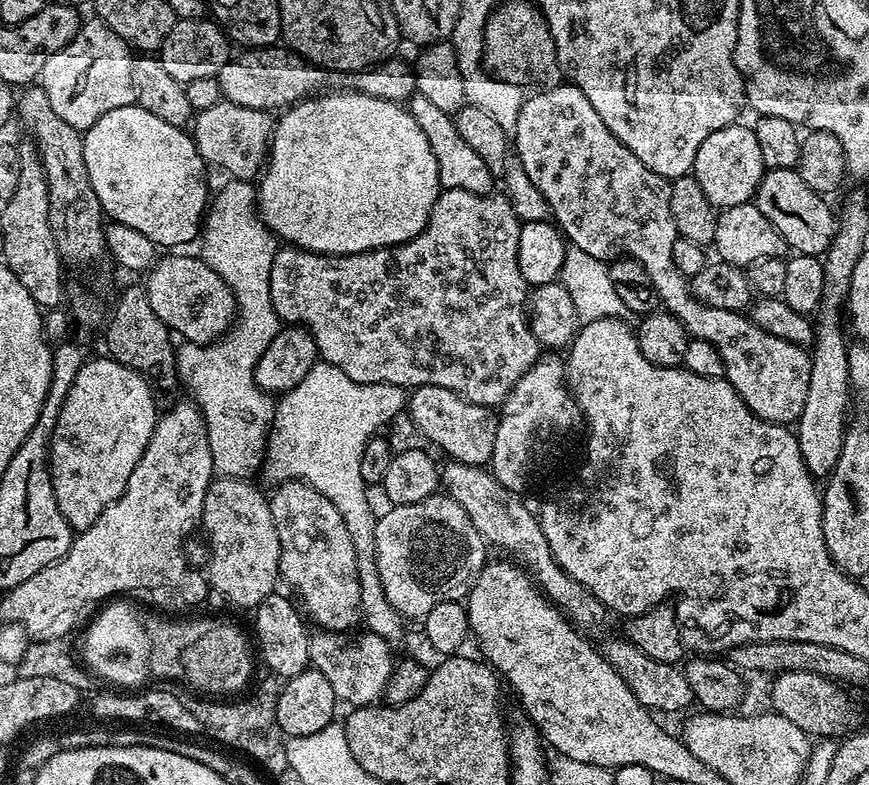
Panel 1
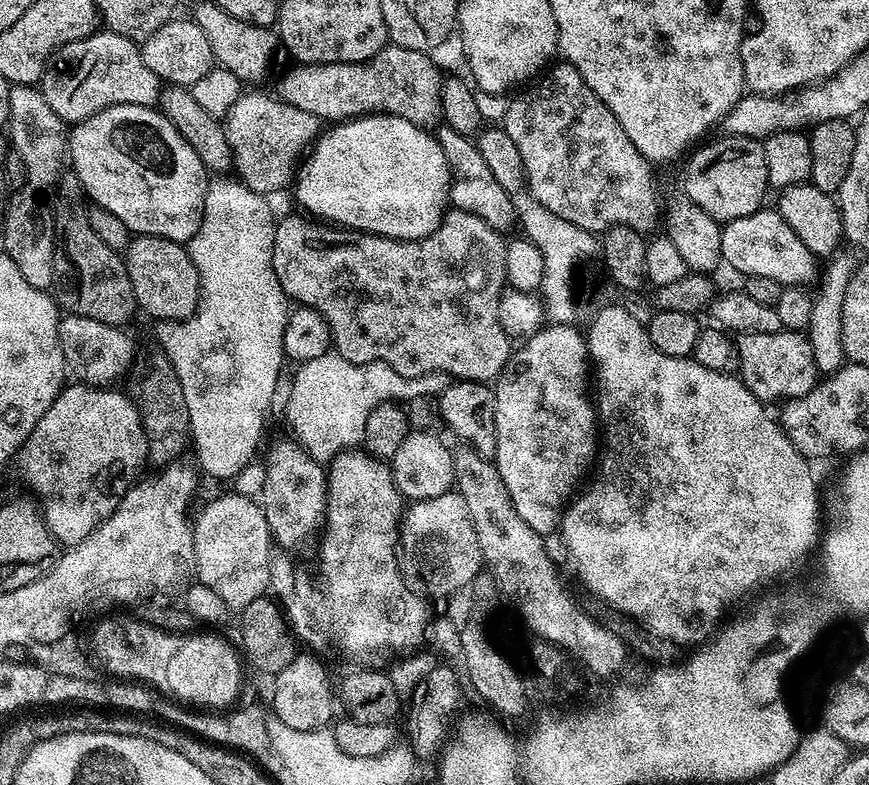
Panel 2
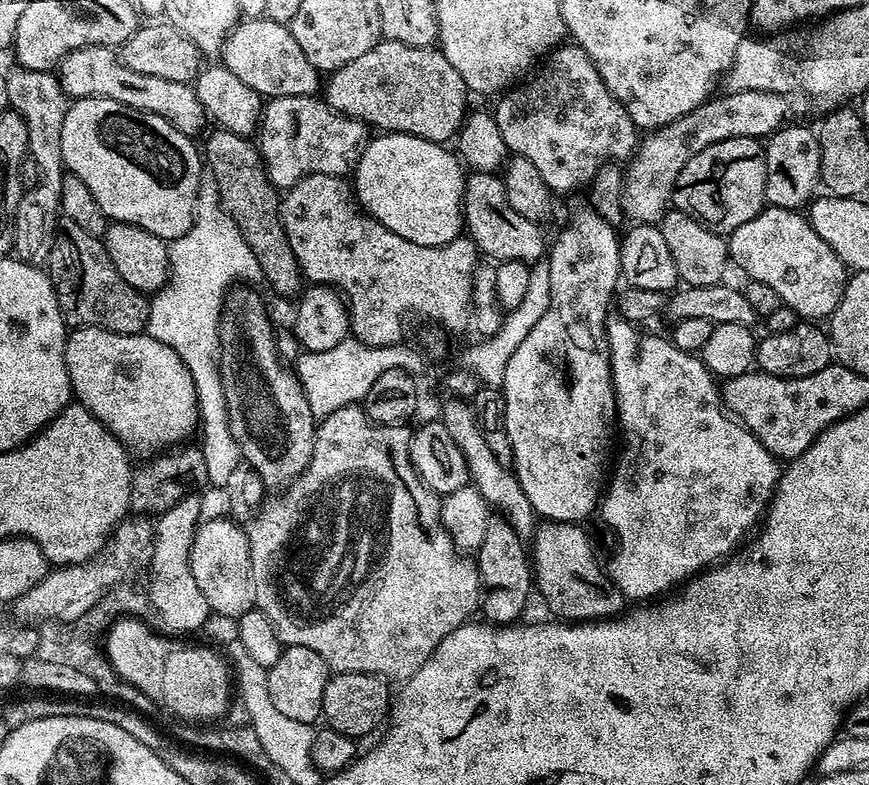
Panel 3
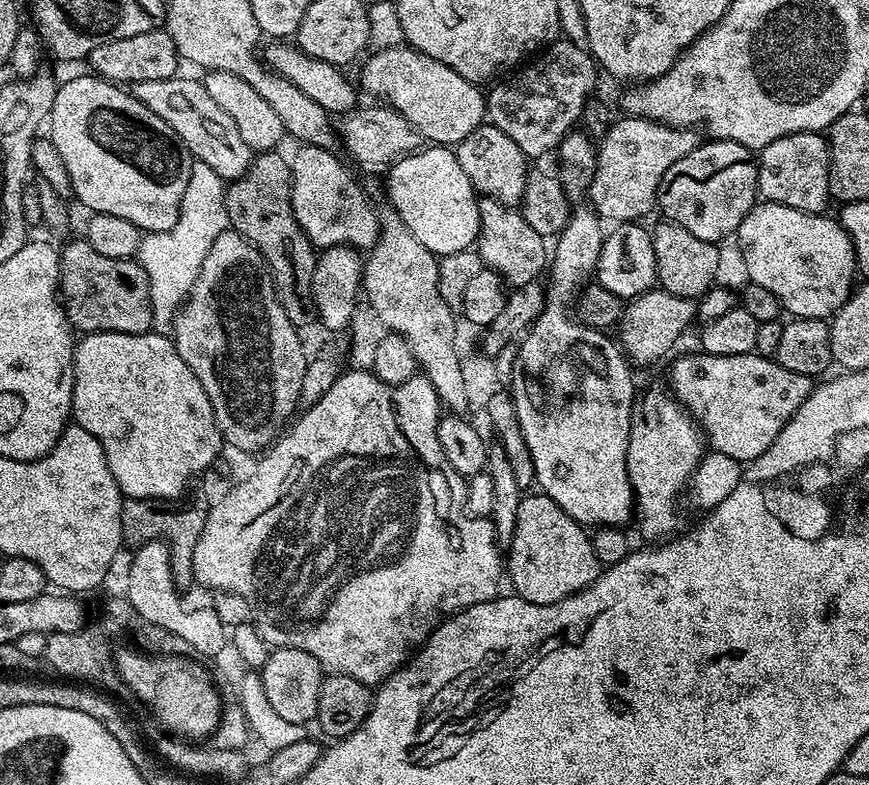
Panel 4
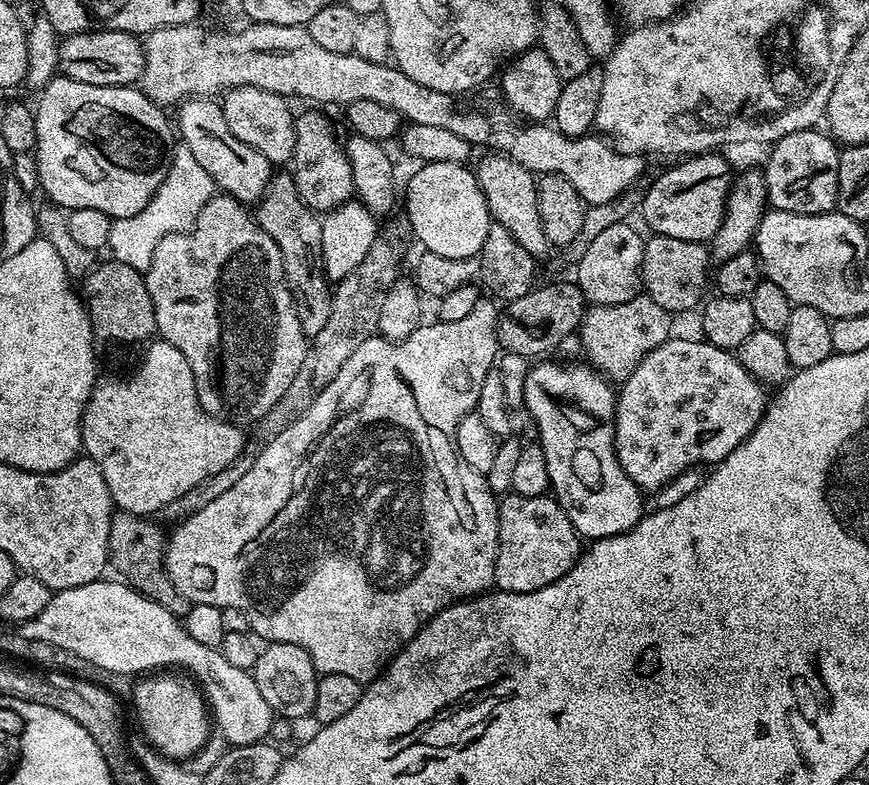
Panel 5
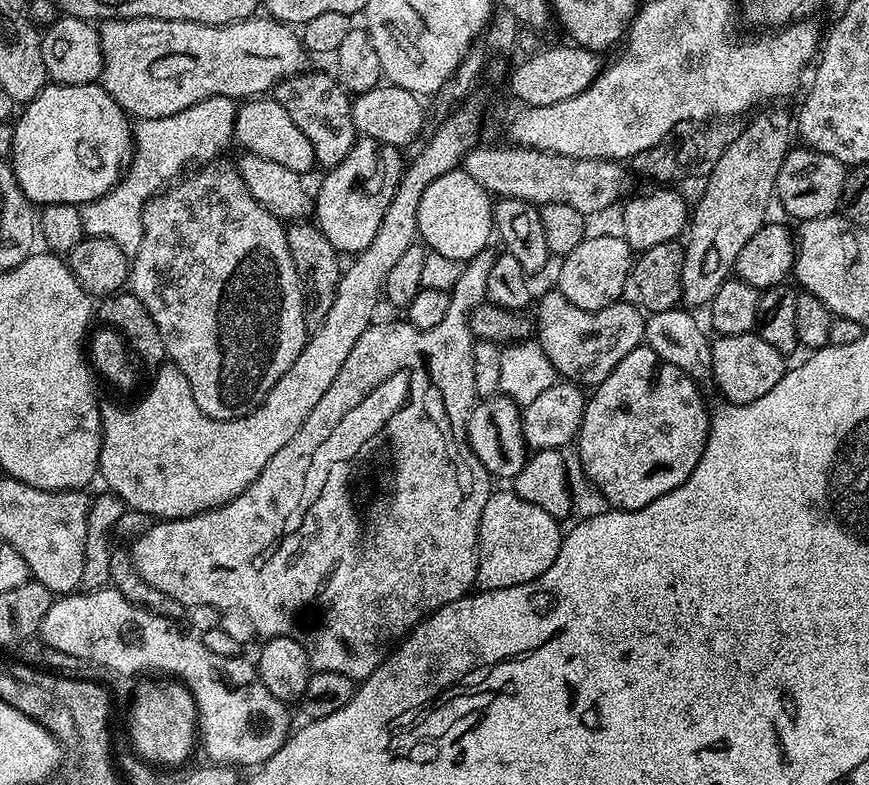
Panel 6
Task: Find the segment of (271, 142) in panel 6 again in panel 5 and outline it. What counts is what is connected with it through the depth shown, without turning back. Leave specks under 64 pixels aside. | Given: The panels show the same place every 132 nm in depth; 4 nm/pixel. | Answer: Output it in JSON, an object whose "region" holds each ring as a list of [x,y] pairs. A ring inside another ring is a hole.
{"region":[[[254,86],[230,88],[223,93],[222,107],[226,126],[238,142],[246,142],[246,146],[254,146],[262,158],[266,158],[274,166],[287,165],[294,154],[296,145],[296,116],[287,99],[270,90],[262,90]]]}

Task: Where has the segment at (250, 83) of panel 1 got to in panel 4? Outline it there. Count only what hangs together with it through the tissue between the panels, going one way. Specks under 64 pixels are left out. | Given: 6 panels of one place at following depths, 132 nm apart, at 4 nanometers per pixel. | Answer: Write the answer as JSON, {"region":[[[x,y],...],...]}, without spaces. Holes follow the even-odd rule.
{"region":[[[401,46],[373,51],[371,55],[363,61],[359,87],[364,87],[372,96],[385,96],[392,109],[402,114],[429,145],[458,145],[466,134],[474,134],[478,125],[485,123],[485,93],[450,66],[430,58],[430,54],[422,54],[411,46]]]}

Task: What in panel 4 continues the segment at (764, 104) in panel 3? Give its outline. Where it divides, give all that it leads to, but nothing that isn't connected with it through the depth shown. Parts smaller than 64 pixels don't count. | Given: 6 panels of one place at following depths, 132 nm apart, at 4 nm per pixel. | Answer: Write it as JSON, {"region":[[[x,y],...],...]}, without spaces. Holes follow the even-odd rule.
{"region":[[[621,115],[598,142],[596,169],[587,195],[596,215],[604,222],[636,222],[644,218],[640,216],[651,208],[653,211],[656,191],[666,170],[701,143],[701,133],[695,127],[675,128],[661,120]]]}

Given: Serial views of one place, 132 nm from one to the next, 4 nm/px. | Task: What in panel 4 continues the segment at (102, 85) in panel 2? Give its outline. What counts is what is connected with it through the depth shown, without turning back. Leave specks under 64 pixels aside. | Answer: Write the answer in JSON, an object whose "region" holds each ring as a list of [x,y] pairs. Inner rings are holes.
{"region":[[[177,74],[171,76],[169,80],[159,80],[158,82],[138,82],[131,85],[130,91],[138,98],[138,102],[142,102],[150,110],[154,110],[154,114],[158,114],[158,118],[162,118],[162,122],[166,122],[170,126],[170,130],[174,130],[174,134],[178,134],[180,141],[188,147],[189,153],[195,159],[206,162],[206,166],[210,166],[210,170],[214,170],[214,174],[218,174],[225,182],[236,180],[251,166],[254,155],[252,148],[246,146],[246,142],[242,142],[242,134],[238,134],[238,126],[234,126],[230,114],[226,114],[226,110],[219,108],[218,102],[214,102],[214,98],[210,98],[210,94],[206,94],[204,83],[199,79],[183,80],[182,76]]]}

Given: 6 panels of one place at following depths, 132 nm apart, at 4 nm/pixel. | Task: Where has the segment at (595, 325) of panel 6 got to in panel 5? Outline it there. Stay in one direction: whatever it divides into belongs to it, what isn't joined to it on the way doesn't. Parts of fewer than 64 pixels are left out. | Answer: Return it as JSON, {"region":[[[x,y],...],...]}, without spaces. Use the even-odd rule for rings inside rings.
{"region":[[[641,294],[630,298],[630,302],[589,307],[580,321],[578,337],[588,355],[585,356],[587,363],[607,376],[609,381],[622,382],[634,374],[638,362],[642,362],[650,350],[669,340],[671,332],[668,331],[672,328],[672,320],[670,313],[662,310],[658,302],[654,302],[647,294]]]}

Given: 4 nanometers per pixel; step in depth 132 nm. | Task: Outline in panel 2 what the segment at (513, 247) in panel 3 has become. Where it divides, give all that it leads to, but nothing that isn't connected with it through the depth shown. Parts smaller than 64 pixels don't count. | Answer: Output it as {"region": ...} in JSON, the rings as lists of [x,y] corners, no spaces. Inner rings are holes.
{"region":[[[447,126],[435,129],[436,140],[442,146],[446,154],[448,169],[452,172],[452,191],[450,193],[450,204],[452,208],[461,208],[486,222],[495,232],[507,233],[508,227],[517,223],[515,199],[498,186],[493,172],[486,166],[486,161],[478,150],[475,139],[458,134],[458,130]]]}

